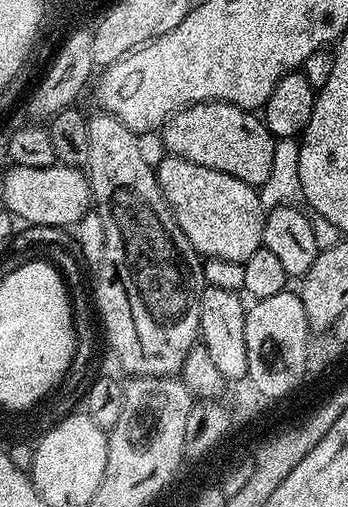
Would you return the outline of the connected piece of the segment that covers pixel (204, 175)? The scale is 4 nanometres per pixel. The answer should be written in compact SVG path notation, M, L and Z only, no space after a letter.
M165 155L161 164L155 165L156 180L160 183L160 193L168 204L168 209L174 214L182 234L190 238L194 250L201 257L213 260L222 258L230 262L243 262L254 254L264 243L264 217L266 209L260 201L260 193L255 187L232 177L221 170L210 169L209 166L197 164L195 159L181 156Z

